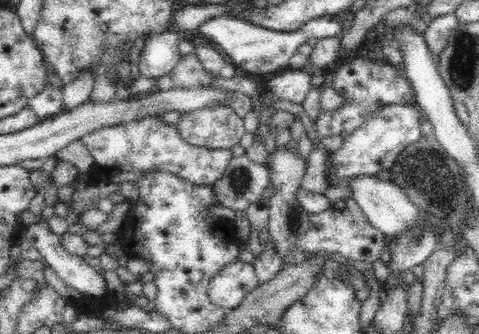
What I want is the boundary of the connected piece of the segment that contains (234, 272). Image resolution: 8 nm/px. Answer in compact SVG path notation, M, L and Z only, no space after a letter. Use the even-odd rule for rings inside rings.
M238 257L211 278L207 295L212 303L227 311L236 308L258 285L254 265Z

